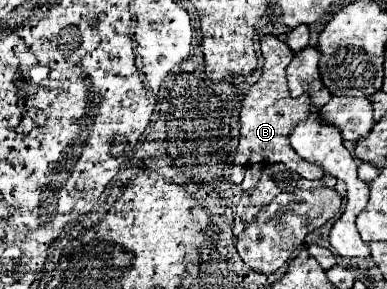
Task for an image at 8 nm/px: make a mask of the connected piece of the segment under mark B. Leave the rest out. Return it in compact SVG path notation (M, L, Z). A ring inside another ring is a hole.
M264 35L262 41L262 57L264 67L260 79L250 87L242 101L240 111L240 143L236 149L236 163L250 167L250 165L270 165L270 163L284 163L286 167L300 173L304 179L320 179L324 177L324 169L302 159L290 147L290 129L294 129L300 121L310 115L310 97L290 97L286 85L286 67L294 57L294 51L274 35Z

